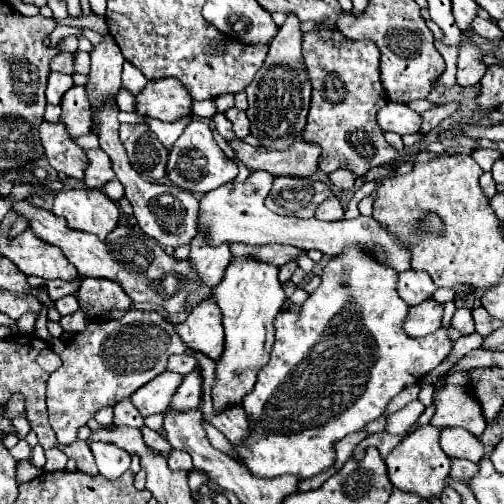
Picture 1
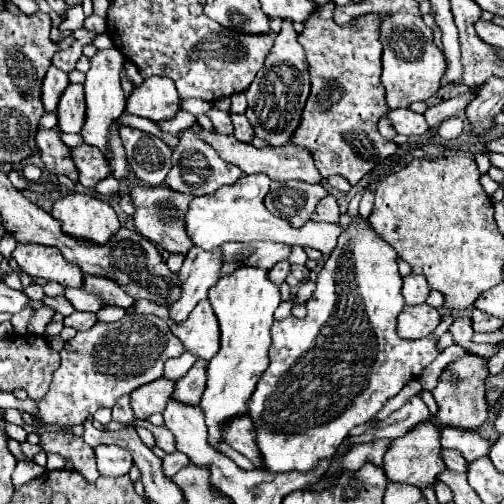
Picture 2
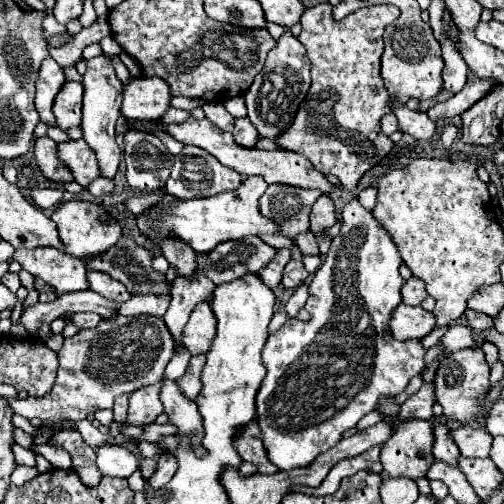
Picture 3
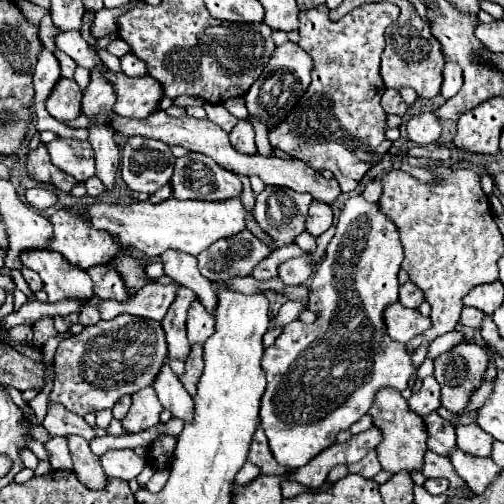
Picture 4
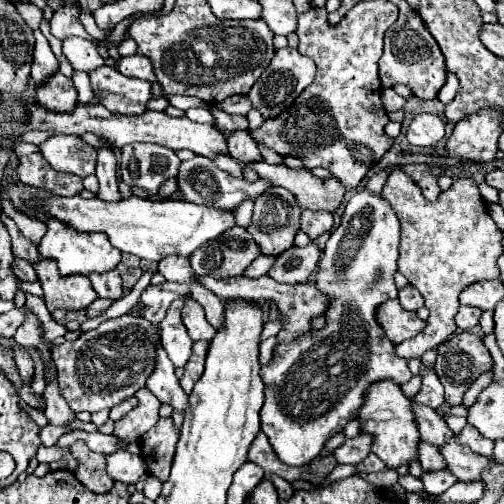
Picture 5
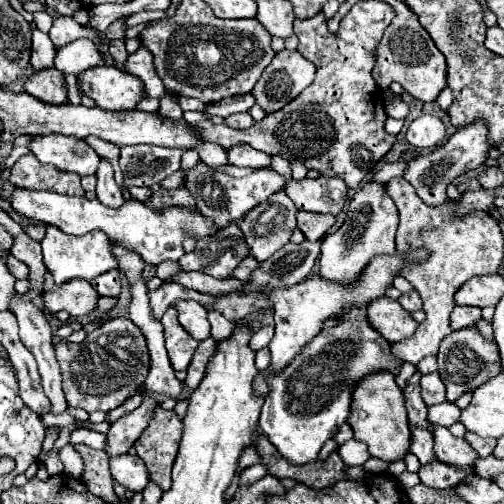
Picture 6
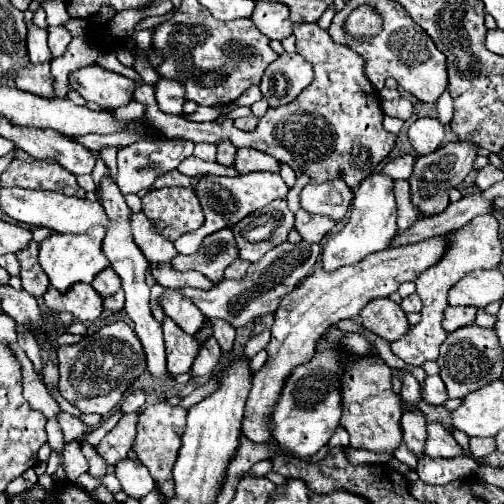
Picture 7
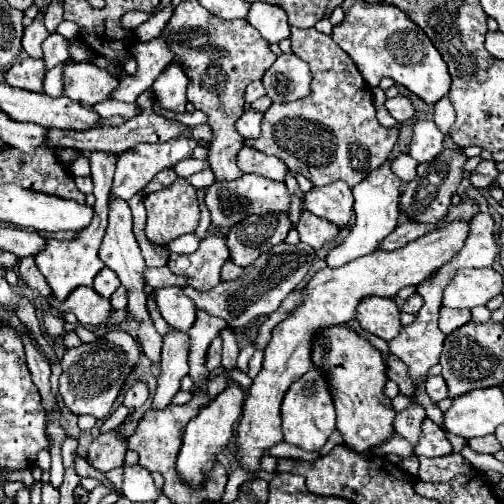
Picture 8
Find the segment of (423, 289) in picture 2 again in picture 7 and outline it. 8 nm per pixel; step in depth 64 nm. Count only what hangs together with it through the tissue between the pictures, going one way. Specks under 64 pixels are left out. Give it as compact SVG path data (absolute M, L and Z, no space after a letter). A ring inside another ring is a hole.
M410 294L410 296L406 296L404 300L402 300L402 310L406 312L406 314L410 314L410 312L420 312L422 310L422 300L420 300L420 296L418 294Z

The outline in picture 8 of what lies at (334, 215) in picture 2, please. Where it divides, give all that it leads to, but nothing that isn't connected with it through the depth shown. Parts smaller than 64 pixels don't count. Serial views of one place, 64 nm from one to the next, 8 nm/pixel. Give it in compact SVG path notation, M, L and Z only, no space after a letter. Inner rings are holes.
M306 210L300 212L300 220L296 224L296 230L300 234L300 240L310 244L316 250L320 250L328 240L336 238L336 234L338 234L338 226L336 224L332 224L326 218L312 216Z

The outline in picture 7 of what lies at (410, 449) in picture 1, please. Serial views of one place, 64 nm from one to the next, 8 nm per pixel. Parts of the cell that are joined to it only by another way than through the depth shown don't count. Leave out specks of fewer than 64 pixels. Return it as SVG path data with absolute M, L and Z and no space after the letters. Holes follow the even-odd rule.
M364 360L364 364L348 368L348 376L344 376L344 416L340 424L348 430L350 444L354 448L392 454L402 446L400 420L404 410L400 396L392 390L392 374L392 368L388 368L384 360Z

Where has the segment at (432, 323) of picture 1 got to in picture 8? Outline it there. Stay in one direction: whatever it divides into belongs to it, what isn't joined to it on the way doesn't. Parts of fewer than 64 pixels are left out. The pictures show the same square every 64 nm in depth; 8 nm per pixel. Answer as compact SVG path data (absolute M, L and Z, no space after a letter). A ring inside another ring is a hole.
M370 296L364 304L360 304L360 308L356 308L356 320L364 330L384 338L386 342L394 340L402 330L400 308L392 298Z

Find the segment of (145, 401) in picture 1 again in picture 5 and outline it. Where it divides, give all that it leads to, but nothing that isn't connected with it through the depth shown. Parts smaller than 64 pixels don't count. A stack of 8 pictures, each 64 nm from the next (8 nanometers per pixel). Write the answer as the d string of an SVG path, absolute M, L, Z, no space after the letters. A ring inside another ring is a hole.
M140 388L134 396L138 398L138 406L132 408L122 420L118 420L114 430L114 436L122 438L124 442L134 442L158 422L160 400L156 400L148 388Z

